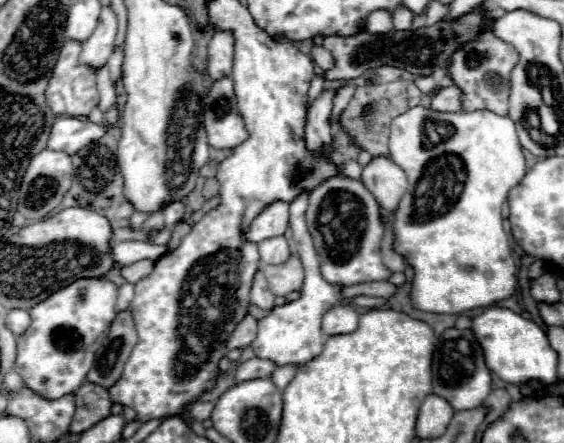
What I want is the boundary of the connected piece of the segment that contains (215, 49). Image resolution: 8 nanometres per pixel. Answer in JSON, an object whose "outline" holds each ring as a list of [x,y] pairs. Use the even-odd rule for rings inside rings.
{"outline":[[[216,32],[208,46],[208,76],[216,82],[230,76],[234,40],[230,32]]]}

